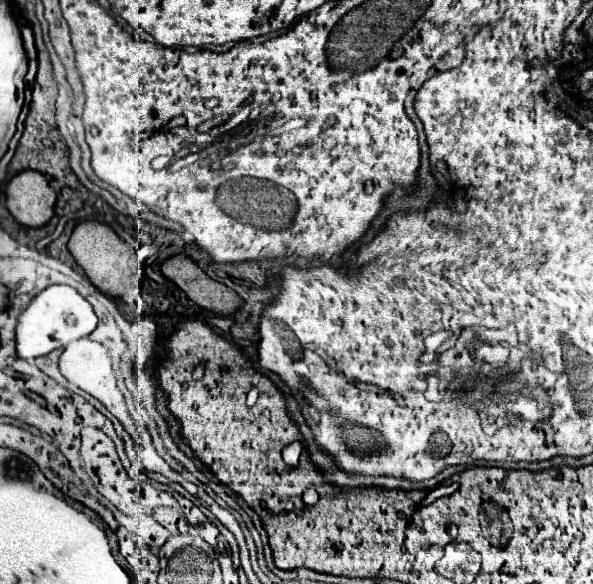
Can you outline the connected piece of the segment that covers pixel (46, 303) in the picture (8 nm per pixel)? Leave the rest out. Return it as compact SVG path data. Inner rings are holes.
M49 285L31 299L31 305L19 315L19 327L15 327L15 349L17 357L31 361L43 357L67 343L89 335L97 327L97 315L93 313L91 303L69 285Z

